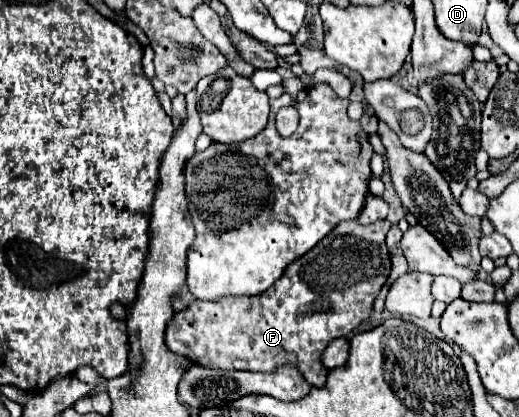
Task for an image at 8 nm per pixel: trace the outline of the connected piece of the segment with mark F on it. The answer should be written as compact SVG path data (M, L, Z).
M341 222L329 238L323 238L309 254L297 258L285 268L285 274L265 294L257 296L225 296L215 302L195 300L181 312L177 312L165 330L165 344L171 352L185 356L187 360L205 368L223 370L249 370L249 372L273 372L281 364L295 364L311 386L323 386L327 368L321 366L319 356L329 342L345 338L359 324L369 320L373 302L387 282L391 262L385 246L385 234L389 222L373 222L361 226L359 222Z

